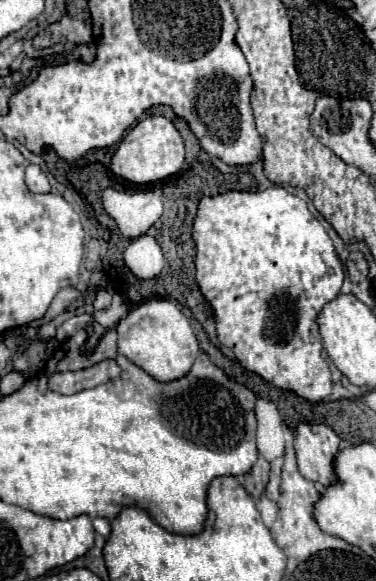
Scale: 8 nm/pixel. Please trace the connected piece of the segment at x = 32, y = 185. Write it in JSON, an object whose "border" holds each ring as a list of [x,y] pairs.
{"border":[[[30,164],[26,168],[26,186],[34,194],[48,194],[50,192],[50,184],[48,184],[46,174],[34,164]]]}

